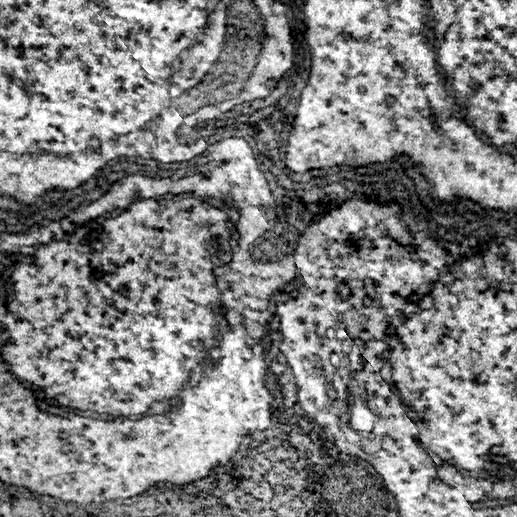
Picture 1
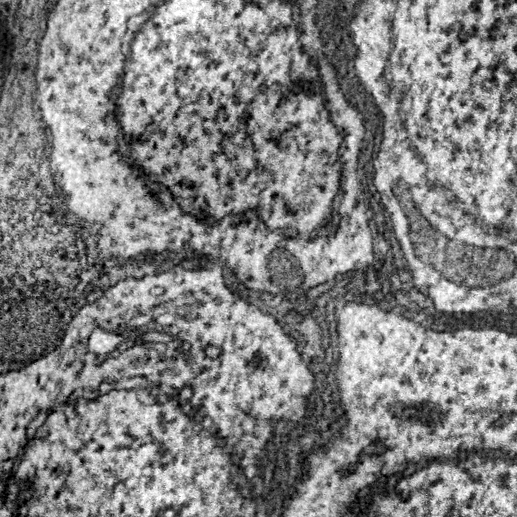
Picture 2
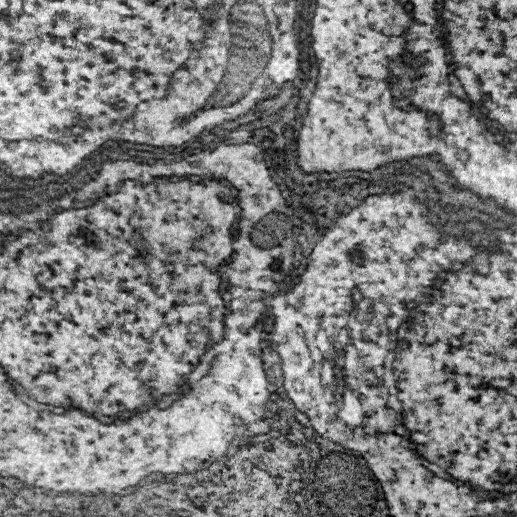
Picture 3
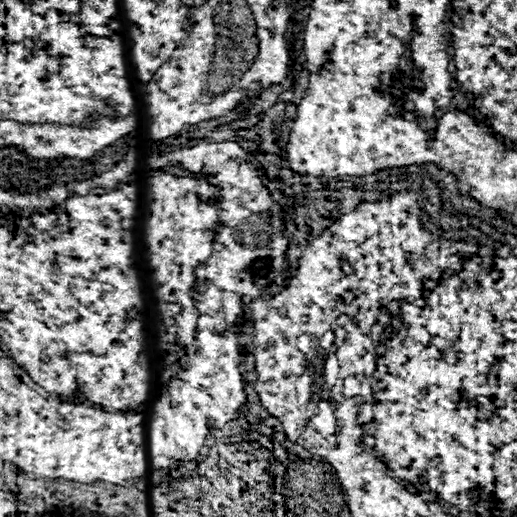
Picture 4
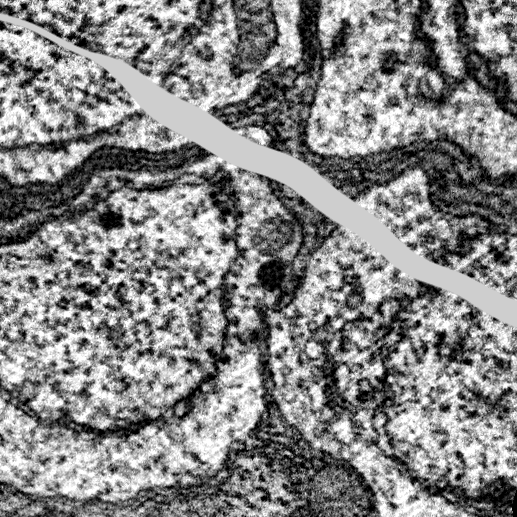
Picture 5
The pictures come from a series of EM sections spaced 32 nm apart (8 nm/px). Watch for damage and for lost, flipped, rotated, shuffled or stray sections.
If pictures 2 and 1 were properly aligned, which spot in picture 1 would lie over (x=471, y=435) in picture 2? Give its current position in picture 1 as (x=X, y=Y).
(x=412, y=24)

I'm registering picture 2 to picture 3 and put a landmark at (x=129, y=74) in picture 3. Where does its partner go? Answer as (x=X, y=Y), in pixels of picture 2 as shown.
(x=451, y=142)

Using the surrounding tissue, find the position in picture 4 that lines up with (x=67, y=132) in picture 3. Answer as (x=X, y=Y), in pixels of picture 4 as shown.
(x=88, y=120)

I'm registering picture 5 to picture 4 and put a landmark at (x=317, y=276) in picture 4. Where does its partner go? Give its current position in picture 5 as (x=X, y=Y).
(x=320, y=283)

